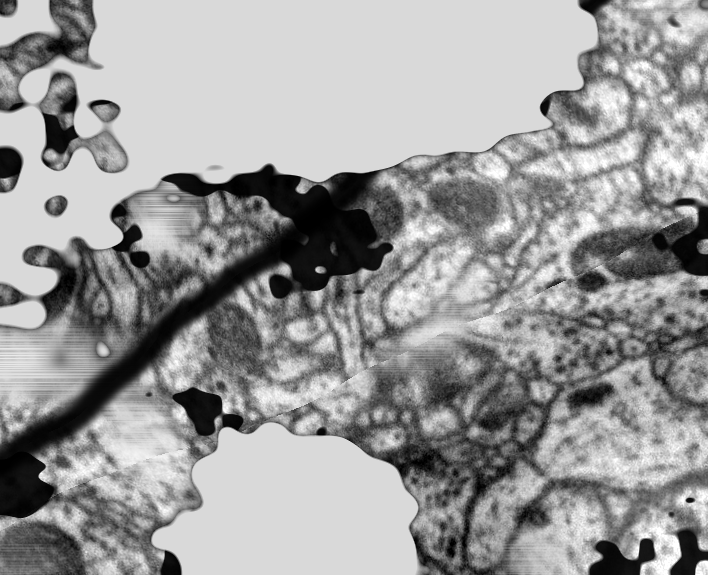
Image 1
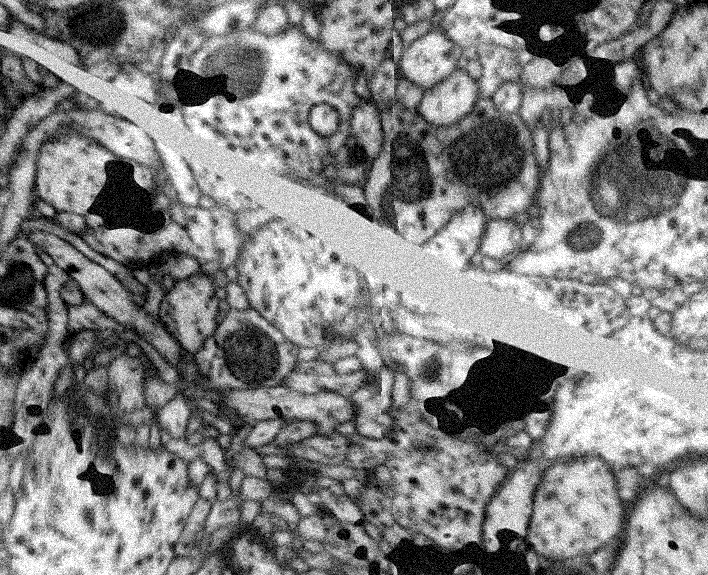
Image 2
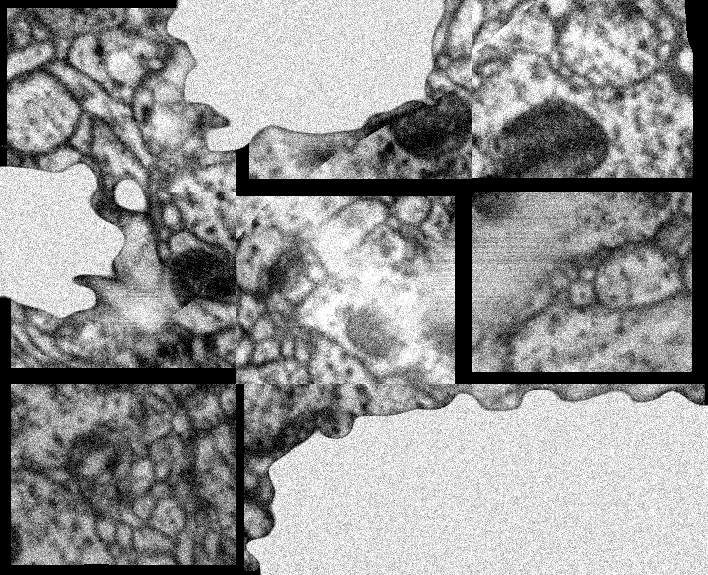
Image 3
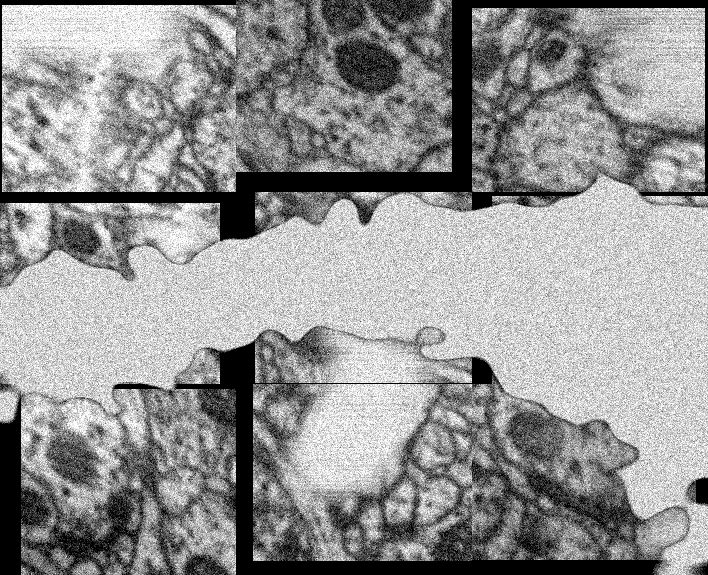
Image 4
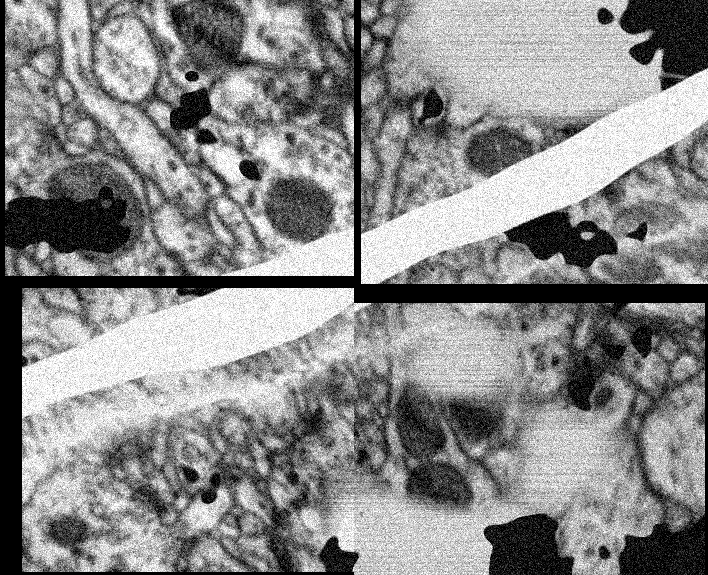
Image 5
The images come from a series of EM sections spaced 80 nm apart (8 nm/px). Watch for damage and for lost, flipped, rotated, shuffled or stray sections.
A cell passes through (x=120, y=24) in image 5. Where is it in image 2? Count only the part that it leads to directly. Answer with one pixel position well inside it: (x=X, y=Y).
(x=77, y=177)

